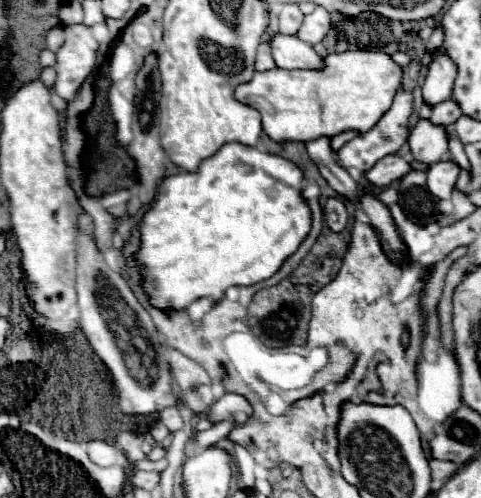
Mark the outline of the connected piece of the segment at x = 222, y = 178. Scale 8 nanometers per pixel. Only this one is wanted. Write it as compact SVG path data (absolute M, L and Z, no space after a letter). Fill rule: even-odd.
M224 144L214 156L202 160L196 172L168 176L154 204L138 224L140 228L140 262L146 276L144 290L158 308L188 308L202 296L224 296L230 286L250 286L274 276L284 260L292 256L312 230L312 212L302 196L302 170L288 158L246 148L244 144Z

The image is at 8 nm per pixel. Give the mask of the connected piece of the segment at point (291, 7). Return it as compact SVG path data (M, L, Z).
M286 4L282 10L280 10L280 32L282 34L290 34L290 36L296 36L298 34L298 28L302 26L302 20L304 20L304 14L300 12L300 8L296 4Z

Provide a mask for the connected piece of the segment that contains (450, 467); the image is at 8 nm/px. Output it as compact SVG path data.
M434 458L429 460L429 466L432 470L432 478L434 480L446 480L448 476L452 476L458 470L458 466L453 464L453 462Z

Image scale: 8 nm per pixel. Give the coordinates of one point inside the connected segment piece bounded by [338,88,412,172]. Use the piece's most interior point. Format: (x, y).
(390, 133)

